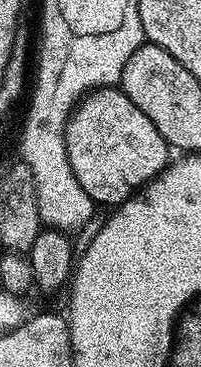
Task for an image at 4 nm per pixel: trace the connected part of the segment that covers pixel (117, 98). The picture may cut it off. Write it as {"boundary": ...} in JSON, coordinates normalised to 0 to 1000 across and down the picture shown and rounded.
{"boundary":[[[607,237],[483,240],[468,251],[438,251],[393,275],[368,305],[333,322],[333,428],[343,447],[363,452],[363,474],[383,474],[383,496],[423,507],[423,529],[463,540],[478,559],[552,556],[587,561],[652,542],[766,480],[791,477],[841,444],[841,398],[801,365],[781,365],[781,343],[642,278]]]}

